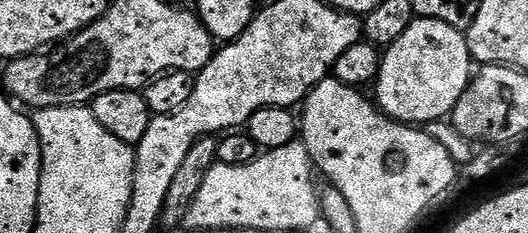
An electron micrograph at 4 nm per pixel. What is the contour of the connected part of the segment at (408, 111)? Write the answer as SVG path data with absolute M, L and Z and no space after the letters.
M417 17L409 29L382 52L382 57L379 78L373 84L373 99L384 115L398 123L427 125L423 123L446 120L473 78L473 60L466 34L453 25L445 25L445 21Z

